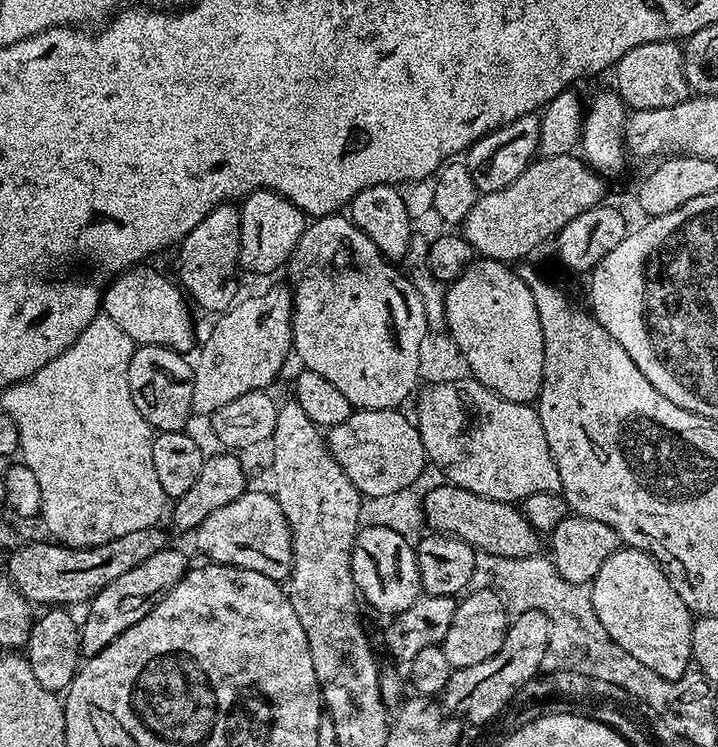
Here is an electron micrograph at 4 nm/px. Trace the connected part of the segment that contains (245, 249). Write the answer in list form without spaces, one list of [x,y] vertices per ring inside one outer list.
[[[259,188],[243,197],[240,210],[240,268],[248,272],[276,272],[291,260],[306,227],[304,212],[277,192]]]

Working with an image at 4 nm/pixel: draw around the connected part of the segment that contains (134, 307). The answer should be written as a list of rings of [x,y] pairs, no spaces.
[[[148,266],[129,268],[105,288],[102,301],[103,315],[114,318],[114,323],[122,326],[122,330],[130,334],[130,338],[137,346],[152,345],[172,348],[181,354],[191,353],[197,340],[196,332],[192,329],[193,309],[185,293],[173,277],[171,280],[156,268],[144,267]]]

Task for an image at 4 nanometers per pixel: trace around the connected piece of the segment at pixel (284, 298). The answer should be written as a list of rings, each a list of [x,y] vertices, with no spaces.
[[[287,287],[272,288],[257,296],[248,296],[215,317],[212,333],[199,345],[194,358],[195,384],[192,412],[211,417],[214,410],[250,394],[271,389],[276,375],[284,368],[292,346],[292,294]]]

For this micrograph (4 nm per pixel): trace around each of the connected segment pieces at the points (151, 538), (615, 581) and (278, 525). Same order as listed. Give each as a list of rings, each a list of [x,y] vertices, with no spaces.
[[[160,526],[133,530],[130,534],[122,534],[122,538],[102,542],[93,548],[70,548],[66,544],[44,540],[37,544],[21,543],[10,552],[6,565],[8,577],[16,589],[36,606],[87,605],[102,590],[106,590],[114,578],[126,574],[126,570],[134,570],[138,562],[146,562],[150,554],[158,554],[158,550],[169,547],[170,544],[167,534]]]
[[[621,546],[617,552],[610,554],[610,558],[606,558],[606,562],[602,562],[602,570],[598,570],[590,587],[594,614],[598,614],[598,622],[606,626],[606,634],[611,640],[618,642],[618,646],[622,646],[626,654],[634,654],[634,658],[638,658],[642,666],[654,670],[654,674],[662,674],[662,678],[667,680],[677,680],[690,671],[692,664],[690,634],[694,614],[686,606],[686,602],[682,602],[678,590],[674,590],[664,569],[656,563],[654,557],[638,548]]]
[[[246,490],[234,502],[208,515],[194,529],[192,538],[211,563],[257,570],[277,582],[287,581],[292,571],[292,532],[281,504],[269,491]]]

